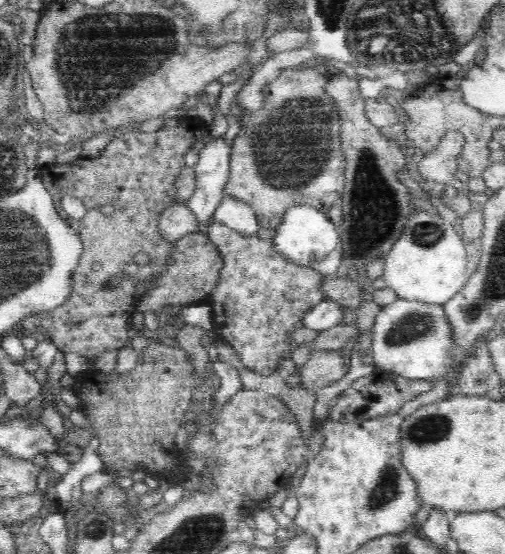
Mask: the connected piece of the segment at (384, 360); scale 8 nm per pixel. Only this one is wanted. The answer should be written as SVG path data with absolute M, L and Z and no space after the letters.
M397 299L382 306L371 328L371 349L376 368L407 379L429 380L449 367L451 330L443 305Z

